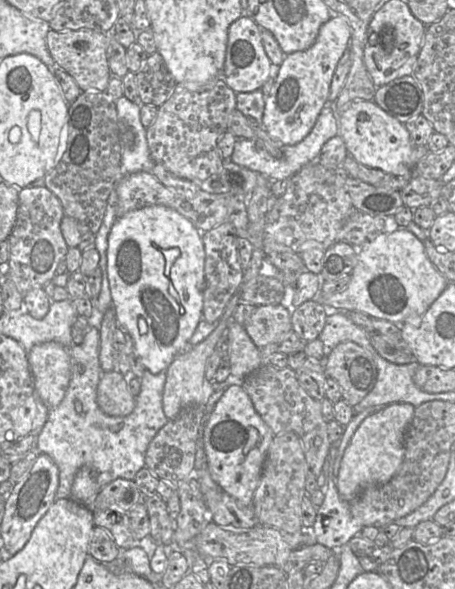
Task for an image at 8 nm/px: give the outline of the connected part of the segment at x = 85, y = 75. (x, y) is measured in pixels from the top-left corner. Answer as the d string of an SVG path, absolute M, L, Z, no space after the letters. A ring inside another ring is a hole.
M114 27L106 33L91 29L48 31L46 45L51 57L73 77L81 91L104 92L107 90L108 82L113 75L107 57L109 32L113 30Z

